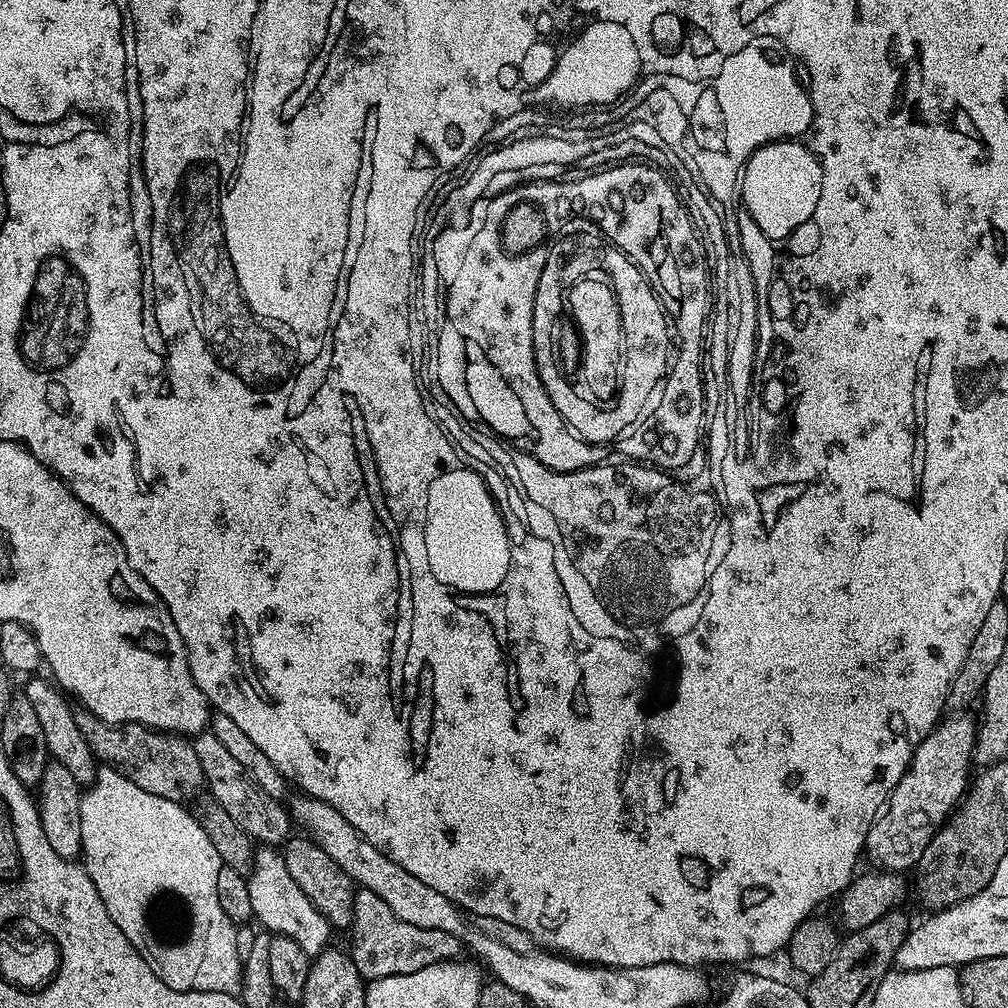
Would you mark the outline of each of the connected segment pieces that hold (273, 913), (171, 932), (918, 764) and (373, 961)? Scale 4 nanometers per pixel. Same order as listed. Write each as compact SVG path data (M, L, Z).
M260 846L255 849L252 870L246 877L250 903L253 907L252 915L255 922L261 924L259 925L261 929L277 936L293 939L310 958L319 956L325 948L329 947L330 926L326 918L322 918L322 914L318 914L310 898L306 898L302 890L298 890L298 882L290 878L290 870L286 870L284 857L275 847Z
M101 767L97 771L96 779L91 785L92 788L83 793L80 809L82 810L82 867L94 882L110 918L126 934L126 938L136 948L137 952L144 954L146 967L151 970L154 976L160 979L161 984L175 990L175 992L221 992L222 994L237 995L240 990L241 960L238 958L237 947L235 946L235 934L237 925L233 923L226 911L222 910L221 903L218 902L217 879L221 866L218 858L218 850L214 850L214 845L210 843L210 838L206 838L206 830L198 826L195 815L191 811L184 809L183 803L158 798L158 794L150 794L150 790L142 790L142 786L134 786L130 778L126 778L114 768Z
M952 714L949 720L948 717L941 719L930 735L919 744L912 754L912 762L907 772L896 783L894 790L888 796L888 803L872 823L872 828L868 832L866 852L880 863L878 865L881 869L898 873L903 873L906 868L915 869L922 858L922 850L930 846L930 838L934 838L936 831L944 825L944 821L965 795L970 784L968 767L973 767L974 764L978 724L973 717L971 720L964 715L968 714Z
M357 891L352 906L352 948L350 955L354 966L360 971L365 981L381 980L387 976L398 974L414 974L414 970L422 970L422 966L437 964L439 960L450 960L461 951L460 941L455 940L446 930L426 930L422 926L410 926L410 922L402 922L378 898L378 894Z

